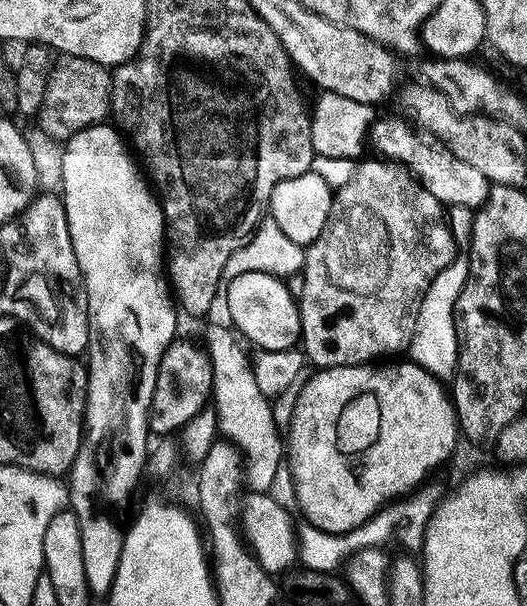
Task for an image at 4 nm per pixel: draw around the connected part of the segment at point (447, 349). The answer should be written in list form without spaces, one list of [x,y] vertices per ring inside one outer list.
[[[461,260],[452,262],[435,280],[435,284],[431,284],[423,300],[419,328],[415,332],[415,340],[411,347],[411,358],[434,379],[449,380],[457,373],[457,361],[461,351],[457,339],[457,301],[465,287],[466,277],[466,263]]]

